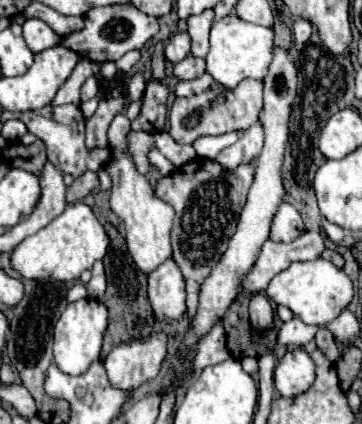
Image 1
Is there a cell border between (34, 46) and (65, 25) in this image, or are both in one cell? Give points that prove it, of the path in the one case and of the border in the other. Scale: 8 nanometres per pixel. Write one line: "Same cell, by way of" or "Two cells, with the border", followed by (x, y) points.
Two cells, with the border (26, 19), (43, 20), (62, 39)

